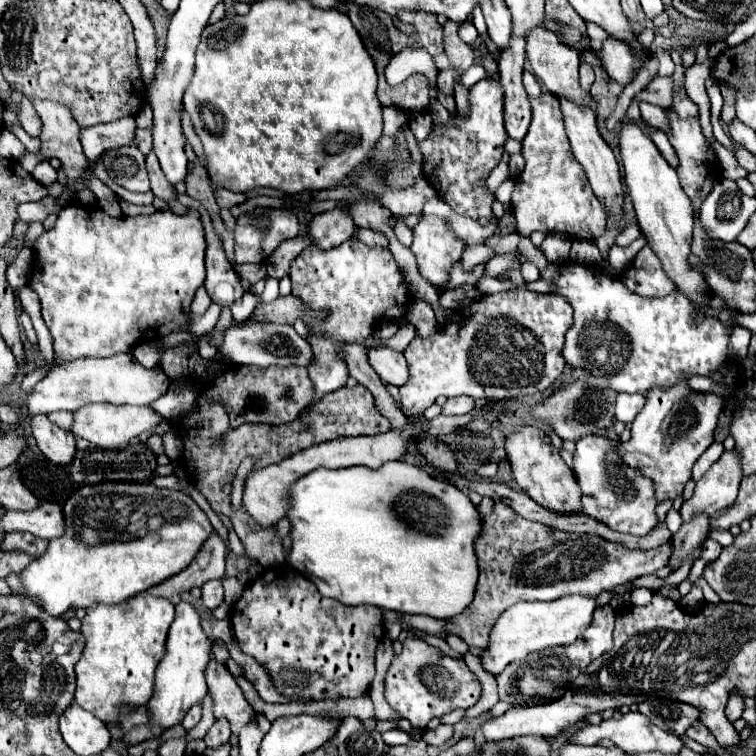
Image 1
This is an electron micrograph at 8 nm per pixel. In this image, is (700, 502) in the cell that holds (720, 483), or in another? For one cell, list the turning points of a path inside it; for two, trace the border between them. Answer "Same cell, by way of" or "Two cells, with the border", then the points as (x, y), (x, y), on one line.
Same cell, by way of (711, 490)

